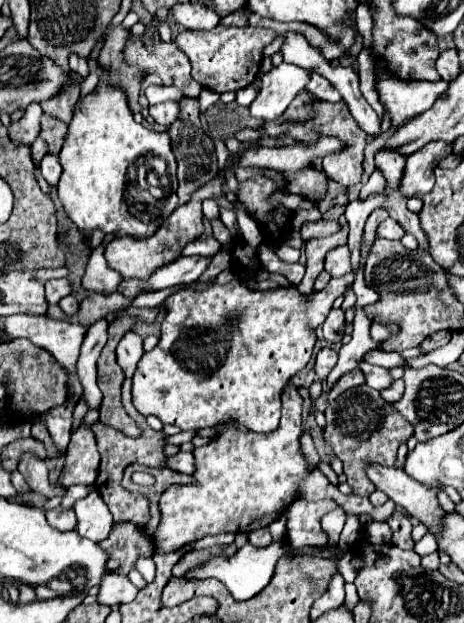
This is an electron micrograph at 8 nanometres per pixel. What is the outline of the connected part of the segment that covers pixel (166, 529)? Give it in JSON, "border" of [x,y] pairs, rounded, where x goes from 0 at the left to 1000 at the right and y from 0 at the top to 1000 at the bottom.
{"border":[[[625,615],[608,631],[608,676],[586,695],[517,695],[509,679],[478,679],[474,695],[444,717],[418,721],[427,778],[366,782],[345,801],[349,836],[336,849],[332,872],[345,884],[379,884],[401,872],[414,872],[440,859],[470,856],[539,856],[547,849],[582,843],[608,820],[647,795],[664,804],[698,798],[720,801],[750,827],[797,823],[802,836],[832,836],[849,823],[849,807],[836,804],[806,814],[793,798],[737,795],[707,769],[685,756],[664,756],[659,737],[647,724],[651,695],[651,637]]]}

